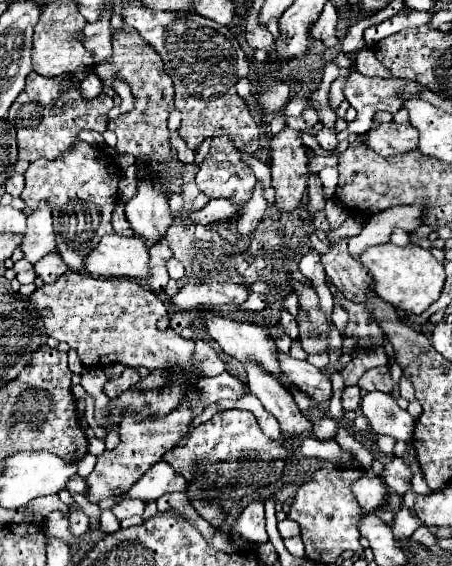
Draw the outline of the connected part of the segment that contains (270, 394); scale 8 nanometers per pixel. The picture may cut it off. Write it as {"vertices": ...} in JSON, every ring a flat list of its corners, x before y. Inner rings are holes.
{"vertices":[[247,362,245,372,247,372,249,390,257,394,263,408,279,422,285,440,291,440,293,436,311,430,311,422,301,414,291,394,277,382,277,378,265,374,257,366,257,362]]}

